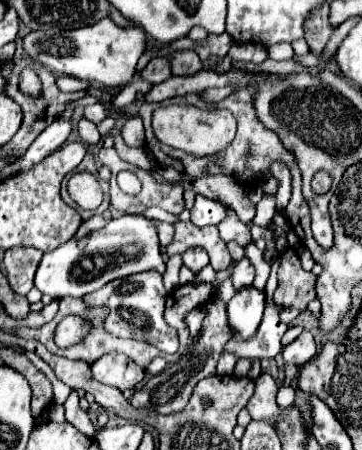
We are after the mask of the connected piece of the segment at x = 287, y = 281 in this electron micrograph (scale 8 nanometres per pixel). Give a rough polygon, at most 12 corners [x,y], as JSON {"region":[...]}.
{"region":[[288,248],[280,260],[274,302],[306,310],[316,298],[312,272]]}

